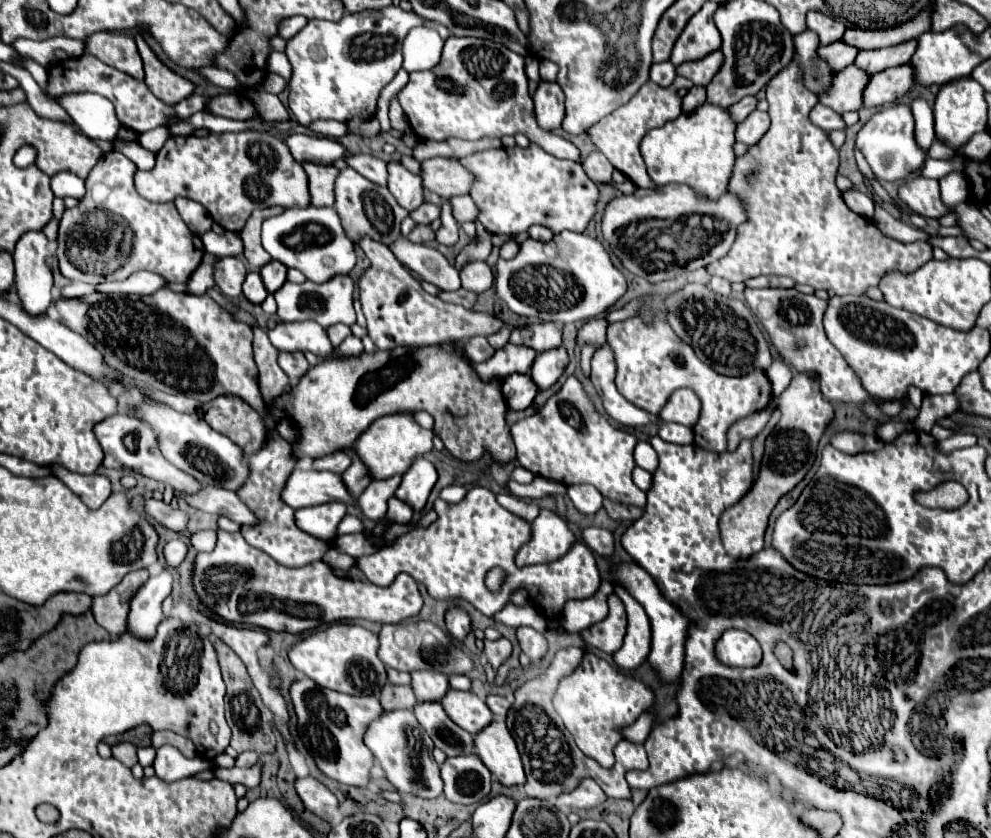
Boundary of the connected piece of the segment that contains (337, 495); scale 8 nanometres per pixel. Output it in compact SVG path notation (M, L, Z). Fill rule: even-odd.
M304 457L300 459L294 473L286 481L286 489L282 489L282 501L292 509L322 505L328 501L342 501L342 503L356 503L342 479L328 471L312 469L314 459Z

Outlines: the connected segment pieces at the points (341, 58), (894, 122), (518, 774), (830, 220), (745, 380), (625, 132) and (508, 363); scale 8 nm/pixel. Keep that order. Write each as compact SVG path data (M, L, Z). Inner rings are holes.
M396 5L386 9L366 9L360 13L344 13L342 21L322 21L312 19L308 25L288 41L286 55L294 67L290 79L290 111L302 125L310 125L318 119L348 121L352 117L370 119L376 111L376 101L380 91L392 81L396 71L402 67L402 43L412 27L434 27L434 21L418 17L414 11L404 11Z
M894 105L876 113L858 131L856 149L864 155L872 173L884 181L904 181L906 177L914 175L926 159L926 153L914 141L914 119L910 107L906 105Z
M492 721L474 737L474 747L484 765L502 785L522 785L526 781L520 753L504 721Z
M794 57L794 61L790 61L790 65L786 65L786 69L782 69L782 73L776 73L770 83L766 85L766 99L768 99L768 115L772 119L770 123L770 129L764 133L764 137L758 141L758 145L750 145L746 155L742 157L736 157L736 163L734 163L734 171L732 171L732 177L730 177L730 185L728 185L728 193L738 197L748 221L742 223L738 227L738 233L736 233L736 241L732 245L732 249L728 251L726 257L710 263L706 267L706 271L710 275L718 275L718 277L726 277L728 281L746 281L750 277L758 277L758 275L784 275L784 277L790 277L794 279L796 283L804 283L804 285L810 285L814 289L824 289L824 291L834 291L836 295L864 295L870 287L876 287L882 279L882 275L890 269L900 269L900 271L914 271L918 269L920 265L924 265L926 261L932 259L932 245L928 241L914 241L914 243L904 243L904 241L896 241L888 235L884 235L872 221L868 221L866 217L858 217L858 213L850 211L850 207L846 207L846 203L842 201L842 191L836 187L836 171L838 171L838 151L832 147L826 131L822 131L820 127L812 125L810 119L808 119L808 111L818 103L818 97L814 93L810 93L802 81L802 67L798 63L798 59Z
M640 317L608 325L608 345L616 359L616 387L636 407L658 415L668 395L680 387L692 389L701 401L700 419L694 426L694 445L706 451L726 451L726 431L742 417L762 411L760 399L772 399L772 389L762 371L742 377L726 377L702 363L690 345L686 345L664 319L644 325Z
M674 81L670 87L660 87L660 85L654 85L654 83L646 83L626 107L620 107L618 111L610 113L608 117L598 121L598 125L594 125L588 131L588 135L592 137L596 147L606 155L606 159L618 171L626 173L636 187L654 187L654 183L650 181L648 173L646 173L646 167L644 167L644 161L640 157L638 145L650 129L662 127L666 121L672 121L682 113L680 111L680 95L676 95L676 91L682 89L682 87L688 89L688 81Z
M508 343L506 347L498 349L488 361L470 363L470 365L482 381L490 383L490 381L502 381L512 373L528 373L534 363L534 357L536 353L530 347Z

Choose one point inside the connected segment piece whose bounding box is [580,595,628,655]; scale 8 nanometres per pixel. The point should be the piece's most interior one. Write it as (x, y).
(605, 635)

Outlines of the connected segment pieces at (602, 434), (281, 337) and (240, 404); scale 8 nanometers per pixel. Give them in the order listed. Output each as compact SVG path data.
M568 377L558 393L532 417L518 421L512 429L512 441L518 449L518 461L534 475L574 485L568 481L584 481L594 485L604 497L626 505L646 505L646 493L632 483L636 437L626 431L616 431L592 405L576 377Z
M314 321L278 323L274 329L268 331L268 337L272 345L280 351L286 351L286 349L312 351L318 357L328 357L334 349L326 329L322 329L320 325L314 325Z
M226 395L210 401L204 421L214 431L230 437L246 455L256 453L266 443L268 421L240 397Z

